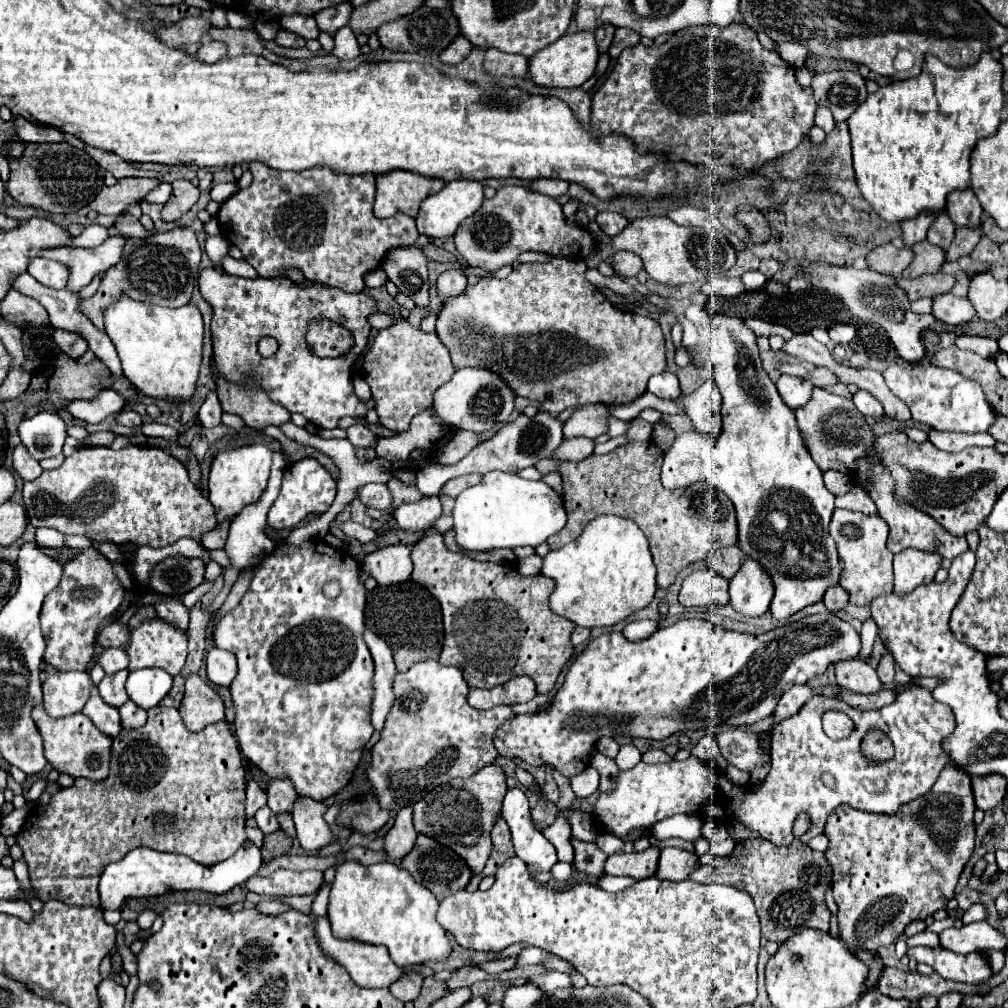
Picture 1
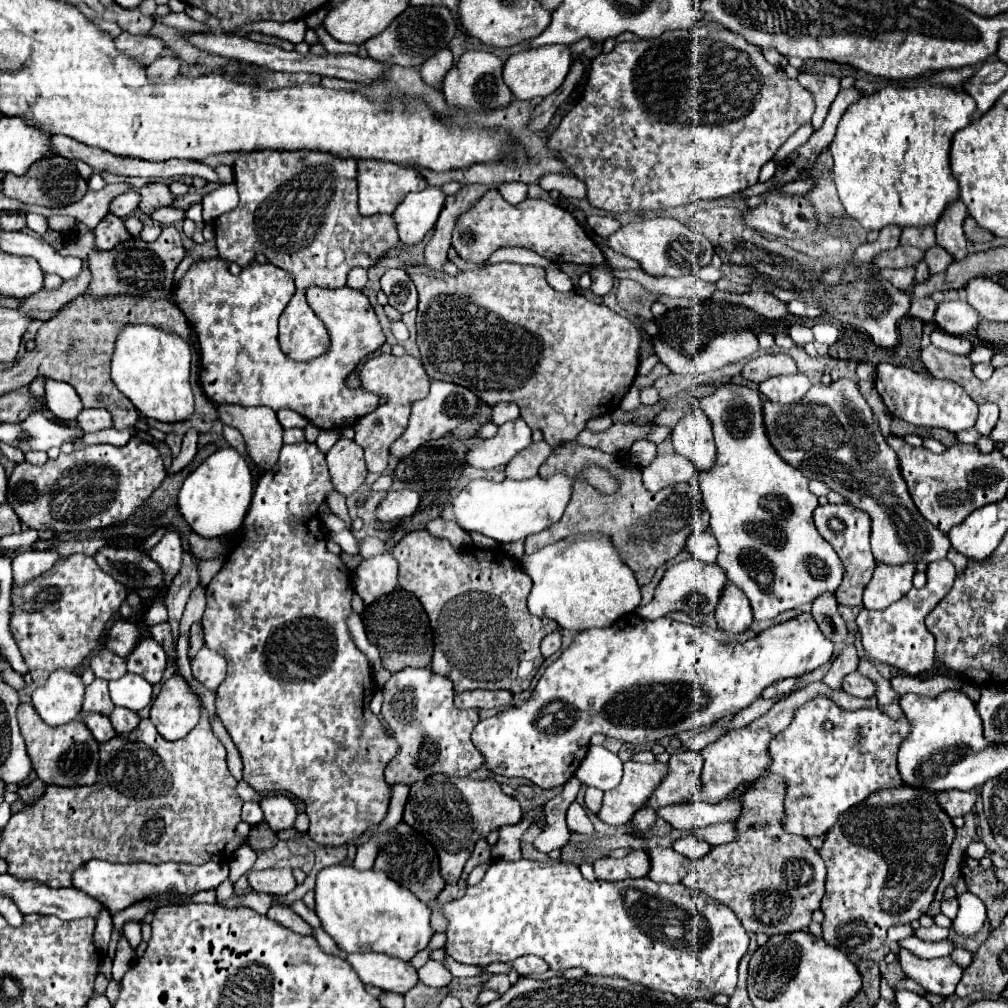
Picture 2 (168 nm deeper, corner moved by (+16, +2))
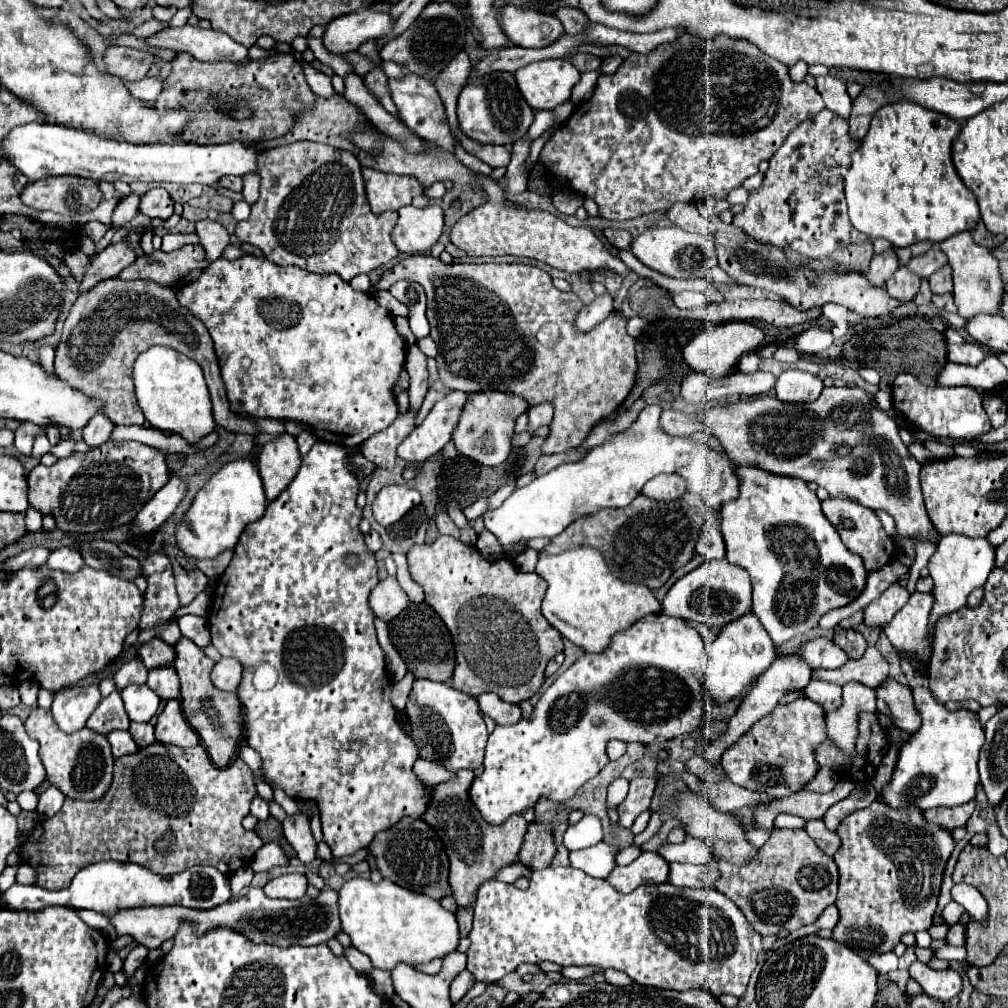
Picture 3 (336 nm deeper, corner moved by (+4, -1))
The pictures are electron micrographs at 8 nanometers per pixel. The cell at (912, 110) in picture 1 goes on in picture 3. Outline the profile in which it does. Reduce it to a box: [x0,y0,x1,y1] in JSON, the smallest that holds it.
[844,101,980,247]

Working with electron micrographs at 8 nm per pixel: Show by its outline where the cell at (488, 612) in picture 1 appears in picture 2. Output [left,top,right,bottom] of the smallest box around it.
[392,530,558,694]

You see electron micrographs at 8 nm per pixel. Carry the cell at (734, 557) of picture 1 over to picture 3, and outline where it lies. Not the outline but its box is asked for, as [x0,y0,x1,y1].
[696,525,726,559]

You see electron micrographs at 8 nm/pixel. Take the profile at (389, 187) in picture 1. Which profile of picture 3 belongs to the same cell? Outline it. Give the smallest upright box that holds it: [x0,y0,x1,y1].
[362,167,430,215]

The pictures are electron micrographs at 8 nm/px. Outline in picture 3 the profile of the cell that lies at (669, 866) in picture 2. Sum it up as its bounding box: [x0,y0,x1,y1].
[668,861,720,887]

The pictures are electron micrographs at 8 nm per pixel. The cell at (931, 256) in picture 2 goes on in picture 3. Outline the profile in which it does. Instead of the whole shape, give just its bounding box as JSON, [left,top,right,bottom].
[930,265,954,293]

